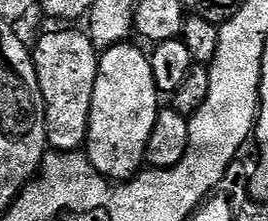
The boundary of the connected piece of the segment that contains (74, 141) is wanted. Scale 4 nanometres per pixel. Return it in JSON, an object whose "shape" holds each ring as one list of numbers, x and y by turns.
{"shape":[[59,27,56,33,45,34,33,45,37,75,47,104,47,144,52,150,63,153,79,151,86,146,101,56,90,36,75,28,79,27]]}

